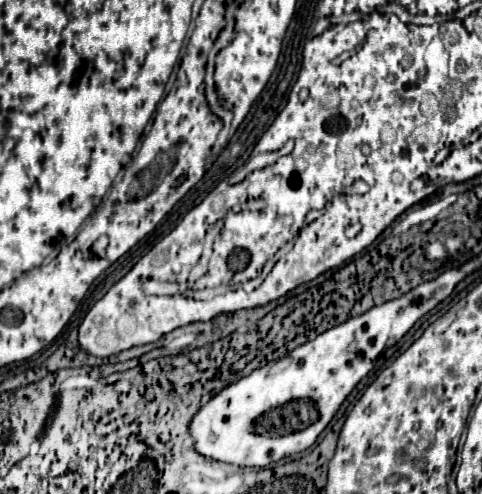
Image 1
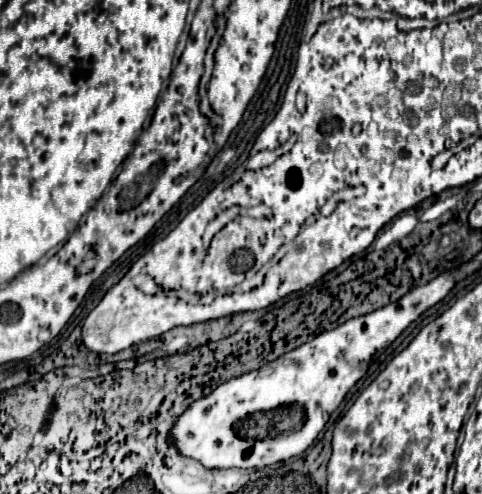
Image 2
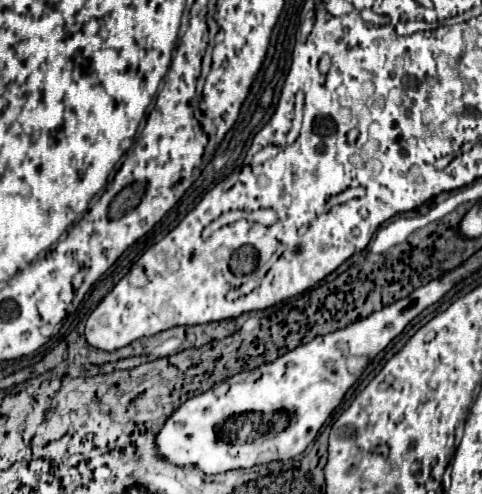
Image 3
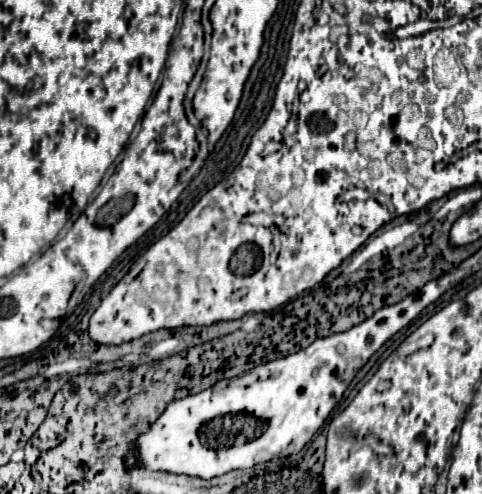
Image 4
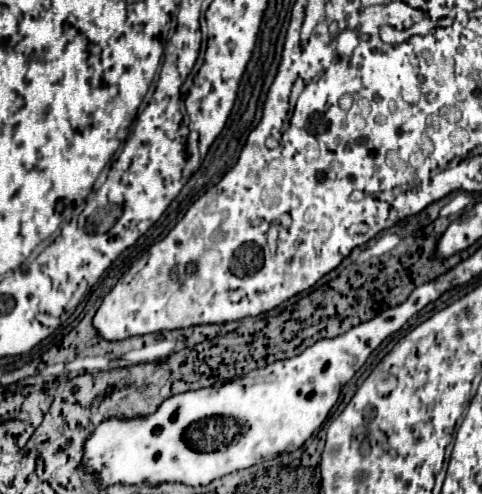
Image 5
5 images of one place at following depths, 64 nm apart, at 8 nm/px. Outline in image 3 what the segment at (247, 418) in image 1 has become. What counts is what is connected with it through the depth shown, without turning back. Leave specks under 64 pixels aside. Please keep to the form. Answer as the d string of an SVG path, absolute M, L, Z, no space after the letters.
M436 280L428 282L426 286L414 290L410 296L374 312L368 318L362 318L342 330L336 330L326 336L316 336L310 344L298 346L296 350L276 358L270 364L262 364L250 372L240 372L222 384L212 386L208 392L186 400L180 408L176 408L160 432L154 438L156 452L192 452L190 456L158 456L174 466L194 466L204 474L222 474L236 468L250 468L254 464L268 464L270 460L288 460L304 452L304 448L316 438L322 424L334 412L334 408L342 402L346 390L358 380L366 364L374 354L384 350L392 338L396 338L410 320L414 320L424 308L438 302L444 296L446 288L436 292Z

